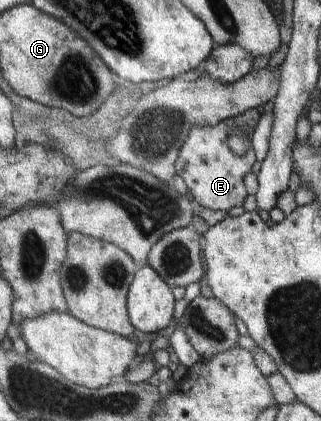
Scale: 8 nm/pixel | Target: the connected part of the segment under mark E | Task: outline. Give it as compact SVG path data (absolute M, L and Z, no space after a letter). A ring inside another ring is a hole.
M250 108L250 111L243 113L241 116L229 119L214 127L198 127L194 126L186 138L186 142L175 163L176 174L182 178L188 187L188 195L194 202L197 210L201 208L209 208L210 210L220 210L220 212L228 213L236 206L243 206L248 195L246 186L244 186L244 176L252 171L255 156L236 156L228 146L226 146L226 138L229 131L235 127L245 132L248 138L252 138L252 134L257 127L257 123L261 118L261 108Z

